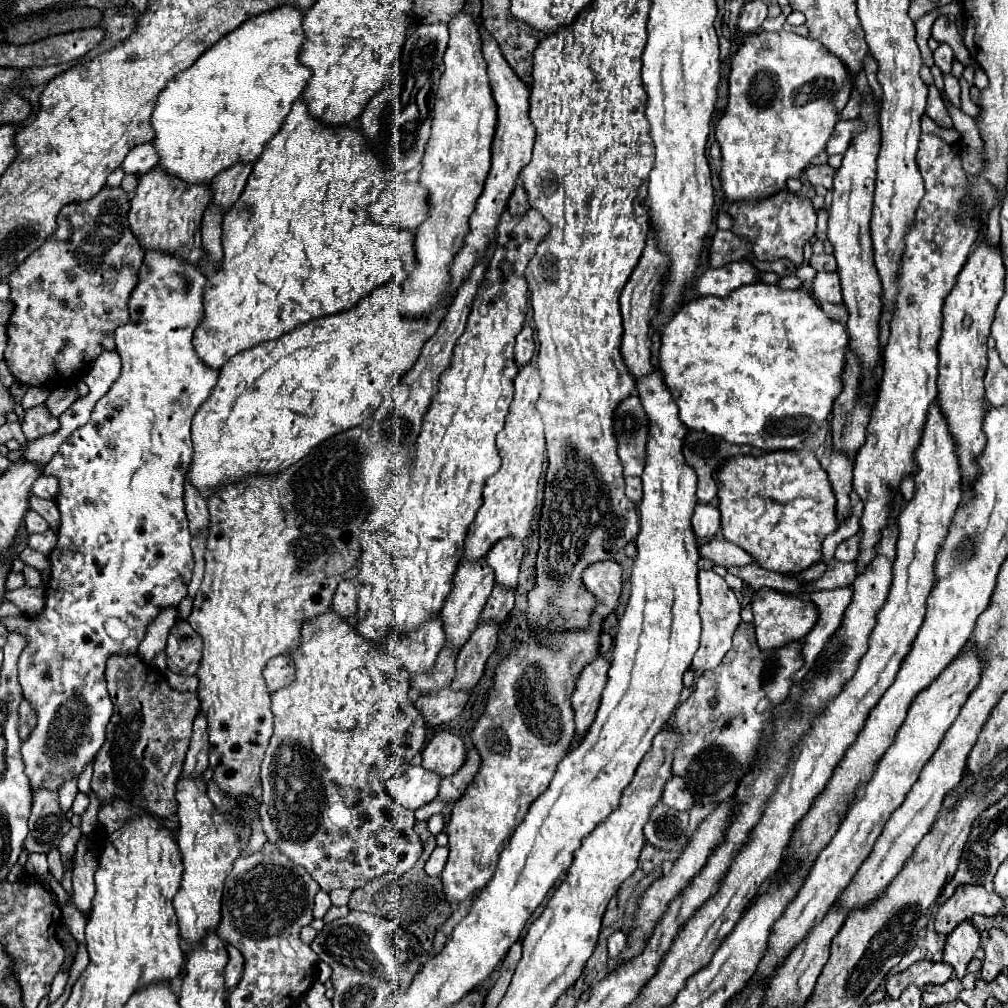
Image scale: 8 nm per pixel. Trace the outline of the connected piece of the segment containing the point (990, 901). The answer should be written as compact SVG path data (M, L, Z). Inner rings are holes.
M959 886L955 894L939 908L935 918L935 930L949 934L955 926L971 920L975 914L997 916L1003 912L1003 900L995 892L987 892L983 886Z

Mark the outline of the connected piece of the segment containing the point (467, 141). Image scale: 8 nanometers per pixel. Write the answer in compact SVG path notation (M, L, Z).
M461 10L459 16L449 20L447 28L451 38L445 52L445 72L441 74L439 90L435 94L431 138L427 142L419 176L419 184L429 192L431 212L415 232L417 268L403 282L403 294L397 300L399 310L407 316L425 316L437 308L449 292L449 264L463 244L469 230L469 216L483 192L497 124L497 106L491 96L487 62L481 52L483 38L479 24Z

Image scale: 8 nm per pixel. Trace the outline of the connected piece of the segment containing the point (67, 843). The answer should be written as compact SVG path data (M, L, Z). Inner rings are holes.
M71 828L63 838L61 838L61 842L59 842L59 852L61 852L61 862L63 862L63 866L65 866L65 872L69 870L69 856L73 856L73 852L75 852L75 842L79 842L79 836L83 836L81 834L81 828Z

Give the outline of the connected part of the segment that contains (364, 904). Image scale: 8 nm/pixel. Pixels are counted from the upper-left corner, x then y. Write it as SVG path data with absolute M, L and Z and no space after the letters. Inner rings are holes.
M415 822L415 832L419 834L421 844L423 844L423 854L417 860L415 868L411 868L411 872L405 872L403 876L395 876L395 872L389 872L389 874L377 876L375 880L369 880L363 888L359 888L351 894L351 900L347 906L351 910L363 910L363 912L369 912L369 914L397 922L399 926L403 926L405 930L409 930L411 934L417 936L417 940L421 942L425 952L431 952L435 930L439 924L443 924L451 916L453 908L451 908L451 902L447 900L447 896L443 892L441 878L427 876L423 870L425 860L429 858L429 854L435 848L435 836L427 830L427 822Z

